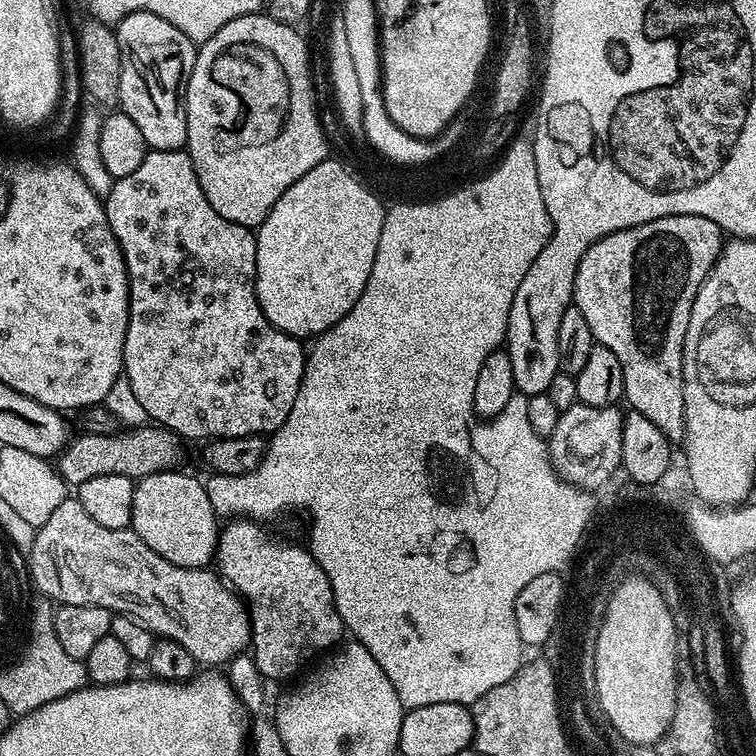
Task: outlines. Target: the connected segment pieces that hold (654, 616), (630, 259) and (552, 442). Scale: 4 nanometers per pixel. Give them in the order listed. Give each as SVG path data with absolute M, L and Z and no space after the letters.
M633 582L620 588L616 593L616 599L612 602L612 608L609 608L608 624L602 623L601 628L597 630L597 638L594 641L596 666L594 669L594 683L596 682L596 700L600 703L600 708L604 711L606 719L612 723L611 731L617 737L628 740L632 744L653 745L664 736L667 731L667 723L670 715L675 714L672 707L672 625L674 622L669 620L668 612L665 612L659 596L648 584Z
M663 216L633 228L611 232L598 242L594 242L588 247L586 254L582 254L582 262L578 262L578 274L574 278L574 294L572 295L574 306L578 310L582 310L582 314L586 317L586 326L590 326L593 341L614 350L618 362L622 362L624 400L632 403L631 411L641 412L643 416L650 418L650 422L654 422L666 434L666 438L673 442L680 442L684 439L684 343L686 342L686 330L690 326L690 310L694 306L694 298L698 294L702 282L708 277L708 271L716 265L716 259L720 257L721 247L720 227L710 218Z
M577 403L560 413L558 426L547 437L548 458L561 480L579 481L584 485L595 485L606 480L613 465L619 465L624 442L624 417L619 407L599 408Z

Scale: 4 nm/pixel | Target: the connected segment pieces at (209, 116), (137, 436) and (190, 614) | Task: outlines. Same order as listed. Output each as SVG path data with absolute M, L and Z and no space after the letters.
M267 14L239 16L226 22L226 26L218 30L218 34L214 34L209 40L199 45L194 70L190 74L188 89L184 95L184 105L188 115L186 151L194 162L198 182L202 182L202 194L206 194L206 202L210 202L210 206L214 206L214 210L218 210L222 218L230 222L238 222L238 226L246 226L253 230L260 227L266 214L274 210L274 202L278 202L278 198L282 198L282 194L286 194L286 190L290 190L290 186L294 186L294 182L298 182L298 178L302 178L306 170L314 170L314 166L318 166L330 156L328 140L324 137L324 128L320 125L319 114L316 113L316 100L312 97L312 76L308 73L308 44L296 31L293 25L278 22Z
M159 426L129 427L127 430L114 431L108 436L93 432L80 434L77 440L75 437L60 453L58 471L68 486L79 486L102 474L129 476L135 482L143 476L179 469L180 444L182 445L181 437L168 428Z
M79 498L64 500L45 524L36 528L36 537L32 540L27 556L26 564L30 569L31 579L32 576L36 579L36 588L41 597L57 605L93 604L109 608L113 614L132 616L141 620L157 637L178 642L182 650L195 658L197 665L227 665L233 658L239 657L236 655L243 648L245 651L251 645L252 624L248 620L248 609L244 601L215 571L207 567L183 568L166 562L166 558L154 554L154 550L150 550L150 546L146 546L146 542L142 542L142 538L138 538L131 527L110 530L99 522L94 522L94 518L86 514Z

